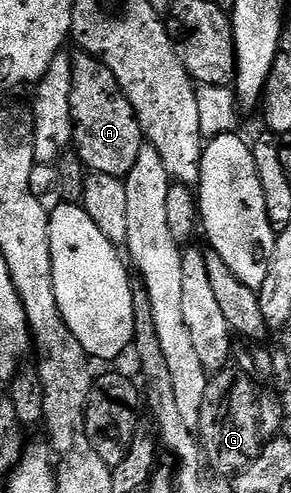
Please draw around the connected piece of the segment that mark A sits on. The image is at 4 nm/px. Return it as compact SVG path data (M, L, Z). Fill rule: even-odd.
M76 53L71 59L73 88L69 108L73 120L73 150L93 174L126 179L137 164L137 156L145 145L143 129L139 127L133 104L125 96L113 72L92 54Z

